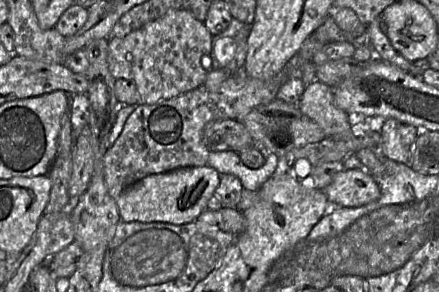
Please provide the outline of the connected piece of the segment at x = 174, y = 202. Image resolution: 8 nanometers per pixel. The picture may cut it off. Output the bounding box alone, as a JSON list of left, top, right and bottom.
[117,165,220,225]

